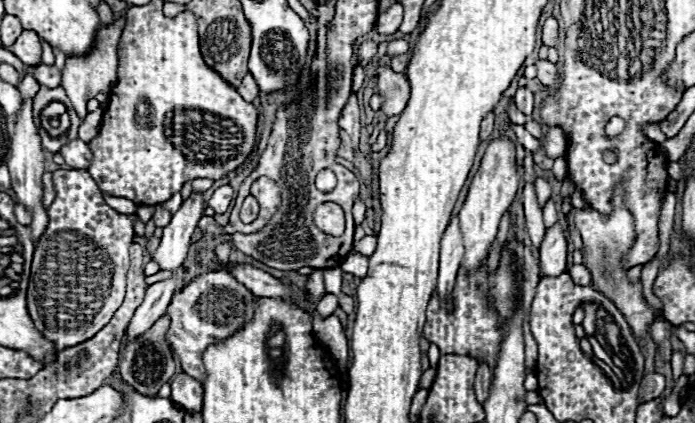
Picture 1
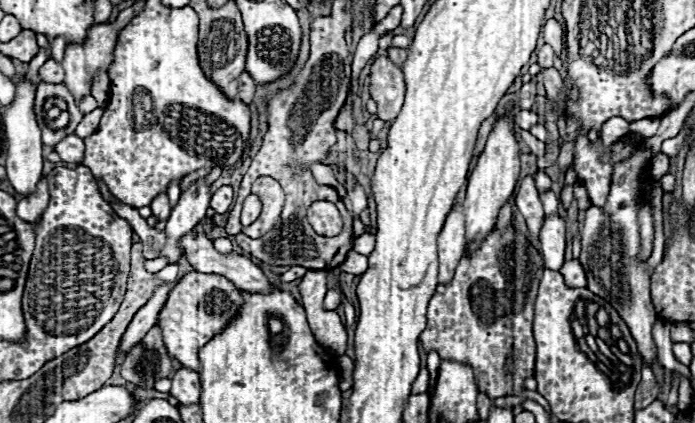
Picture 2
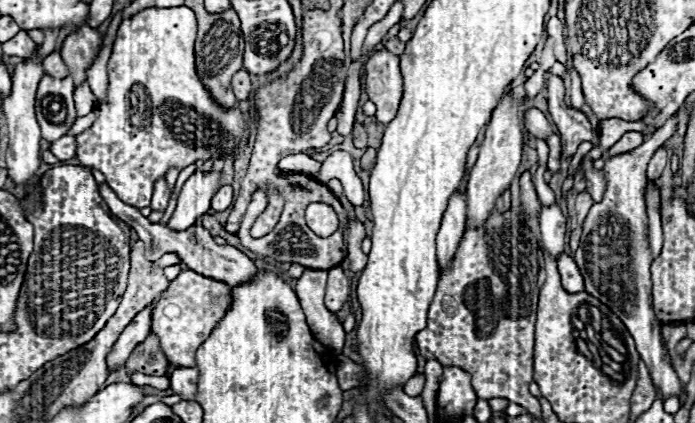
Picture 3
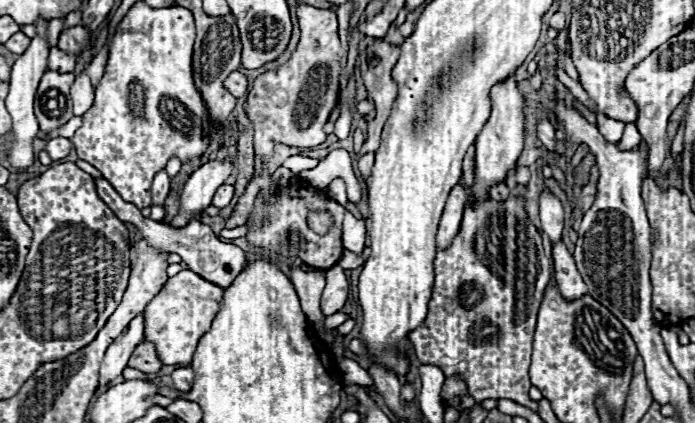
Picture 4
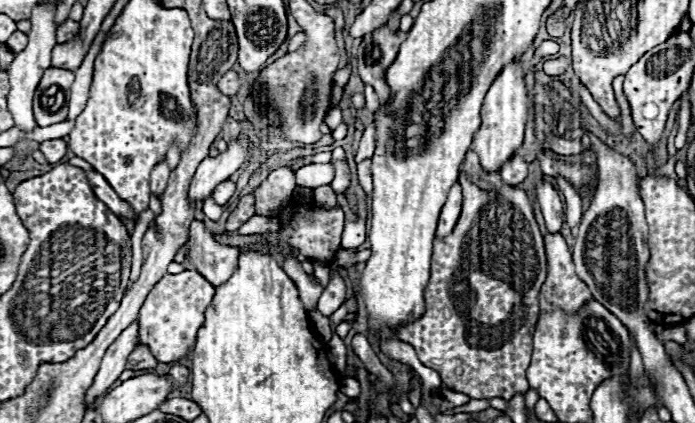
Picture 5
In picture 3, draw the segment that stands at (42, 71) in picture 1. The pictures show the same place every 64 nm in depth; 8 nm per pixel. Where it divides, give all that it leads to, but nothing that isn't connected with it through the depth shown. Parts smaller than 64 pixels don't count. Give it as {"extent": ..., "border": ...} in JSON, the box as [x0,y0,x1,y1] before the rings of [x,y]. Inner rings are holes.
{"extent":[42,52,68,78],"border":[[[56,52],[46,56],[42,66],[44,66],[44,74],[46,76],[52,76],[52,78],[64,78],[64,76],[68,76],[68,68],[66,68],[66,64],[62,62],[62,58]]]}

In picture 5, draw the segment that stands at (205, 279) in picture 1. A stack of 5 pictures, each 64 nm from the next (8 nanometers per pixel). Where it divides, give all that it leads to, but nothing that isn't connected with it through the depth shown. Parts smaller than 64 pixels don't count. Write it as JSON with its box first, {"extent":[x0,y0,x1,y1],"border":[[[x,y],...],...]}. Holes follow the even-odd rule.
{"extent":[138,270,216,364],"border":[[[196,270],[166,274],[148,294],[138,316],[138,344],[148,344],[158,362],[172,364],[186,360],[196,344],[196,334],[206,322],[206,310],[212,304],[216,288]]]}

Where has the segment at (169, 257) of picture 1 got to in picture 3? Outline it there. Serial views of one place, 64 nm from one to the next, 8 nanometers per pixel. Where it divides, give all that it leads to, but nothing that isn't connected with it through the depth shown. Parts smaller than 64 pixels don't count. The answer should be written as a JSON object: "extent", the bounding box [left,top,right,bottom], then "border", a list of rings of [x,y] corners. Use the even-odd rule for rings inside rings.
{"extent":[168,172,220,230],"border":[[[196,172],[186,180],[186,184],[180,190],[178,206],[168,222],[170,230],[188,230],[196,224],[200,216],[204,216],[210,208],[210,200],[218,190],[220,174],[214,172]]]}

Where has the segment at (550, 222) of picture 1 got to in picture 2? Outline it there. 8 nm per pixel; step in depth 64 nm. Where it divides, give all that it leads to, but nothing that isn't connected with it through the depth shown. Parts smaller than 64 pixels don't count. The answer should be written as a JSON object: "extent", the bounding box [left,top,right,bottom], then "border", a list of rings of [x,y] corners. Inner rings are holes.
{"extent":[542,190,558,216],"border":[[[552,190],[542,194],[542,204],[544,204],[544,212],[548,216],[554,216],[558,212],[558,198],[556,198],[556,194]]]}

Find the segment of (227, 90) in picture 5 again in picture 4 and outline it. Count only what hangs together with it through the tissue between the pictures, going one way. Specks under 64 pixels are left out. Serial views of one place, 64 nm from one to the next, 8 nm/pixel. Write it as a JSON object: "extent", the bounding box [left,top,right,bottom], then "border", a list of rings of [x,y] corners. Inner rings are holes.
{"extent":[224,70,248,98],"border":[[[236,70],[236,72],[232,72],[232,74],[226,78],[224,86],[228,88],[228,92],[232,92],[232,96],[240,98],[240,96],[244,96],[246,90],[248,90],[248,80],[246,80],[246,76],[244,76],[242,72]]]}

